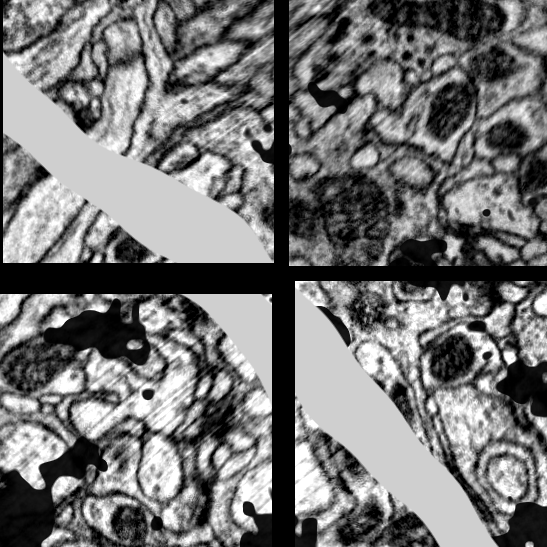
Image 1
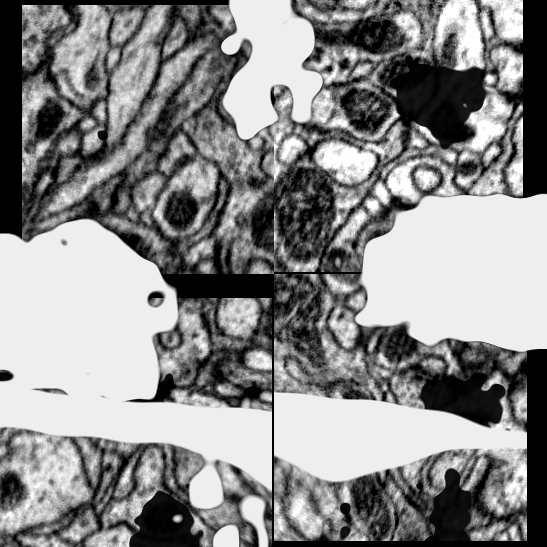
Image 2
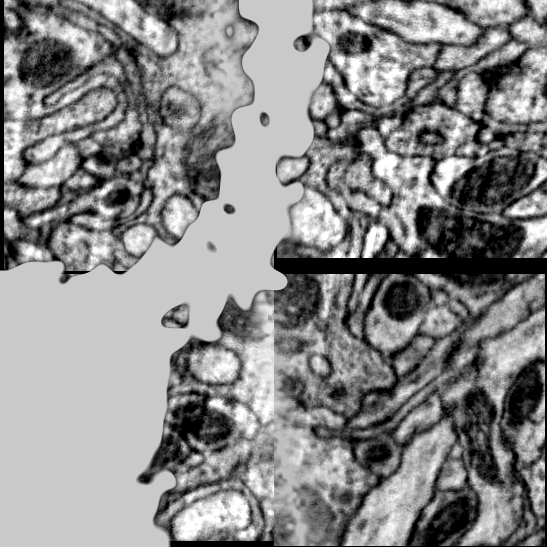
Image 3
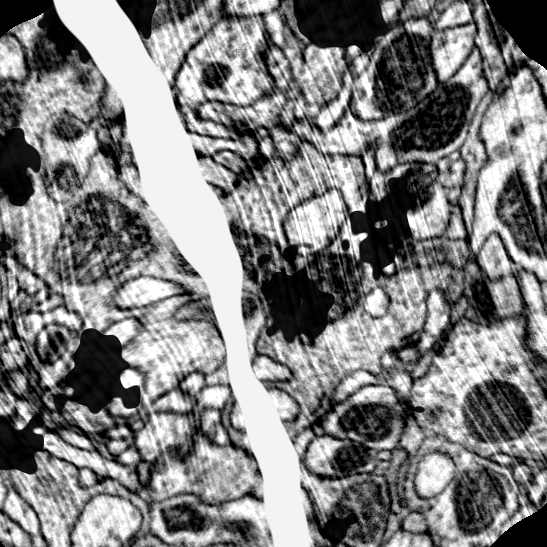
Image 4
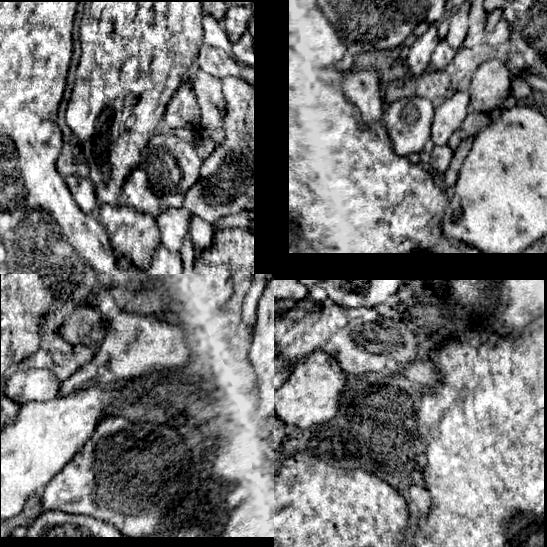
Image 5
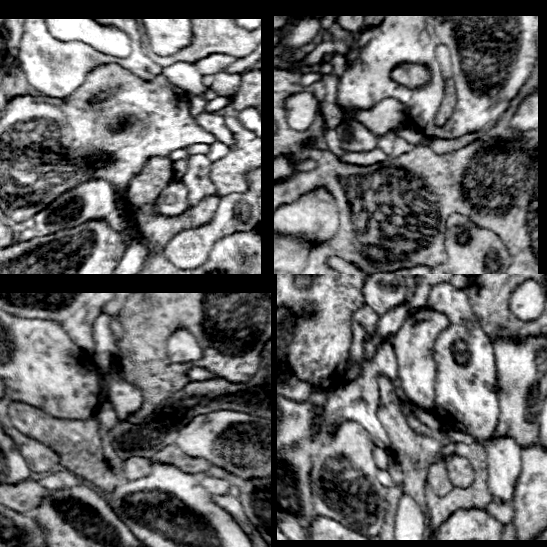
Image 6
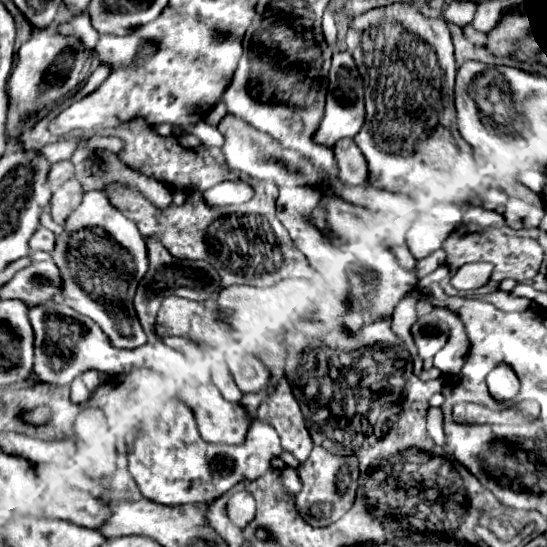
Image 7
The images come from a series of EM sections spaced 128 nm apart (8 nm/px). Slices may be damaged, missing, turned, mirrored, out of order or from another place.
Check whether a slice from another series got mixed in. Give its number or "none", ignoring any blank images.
5

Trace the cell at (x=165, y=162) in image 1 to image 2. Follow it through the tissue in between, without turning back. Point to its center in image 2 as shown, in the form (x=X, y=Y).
(x=180, y=147)

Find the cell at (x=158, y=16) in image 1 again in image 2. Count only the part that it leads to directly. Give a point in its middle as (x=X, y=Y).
(x=175, y=38)

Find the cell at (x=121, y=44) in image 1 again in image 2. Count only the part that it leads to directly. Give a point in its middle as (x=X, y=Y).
(x=123, y=24)

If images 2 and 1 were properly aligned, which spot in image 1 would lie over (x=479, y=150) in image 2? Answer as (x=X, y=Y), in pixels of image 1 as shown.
(x=542, y=169)

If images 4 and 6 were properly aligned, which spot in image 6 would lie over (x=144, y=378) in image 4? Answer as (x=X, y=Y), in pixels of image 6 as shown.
(x=252, y=133)

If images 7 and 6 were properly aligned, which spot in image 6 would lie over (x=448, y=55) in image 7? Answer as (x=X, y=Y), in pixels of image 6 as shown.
(x=26, y=105)

